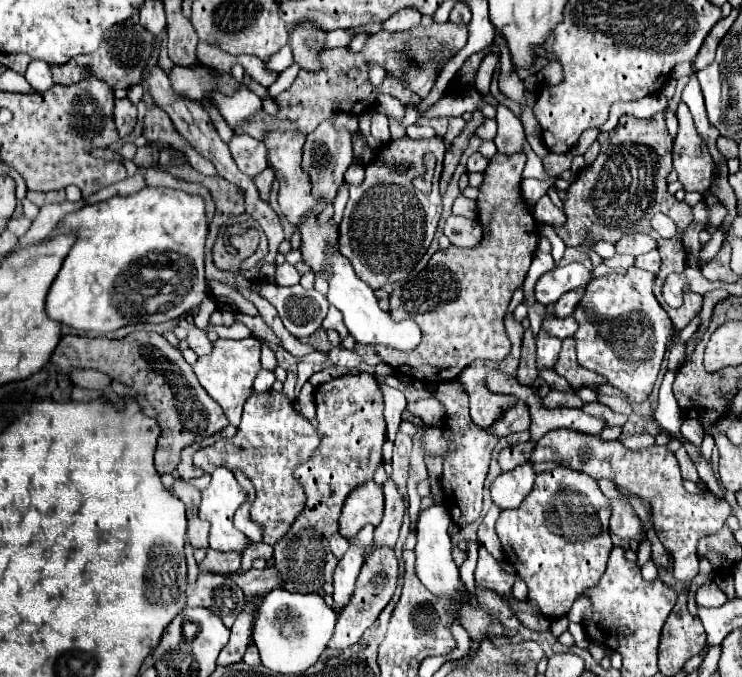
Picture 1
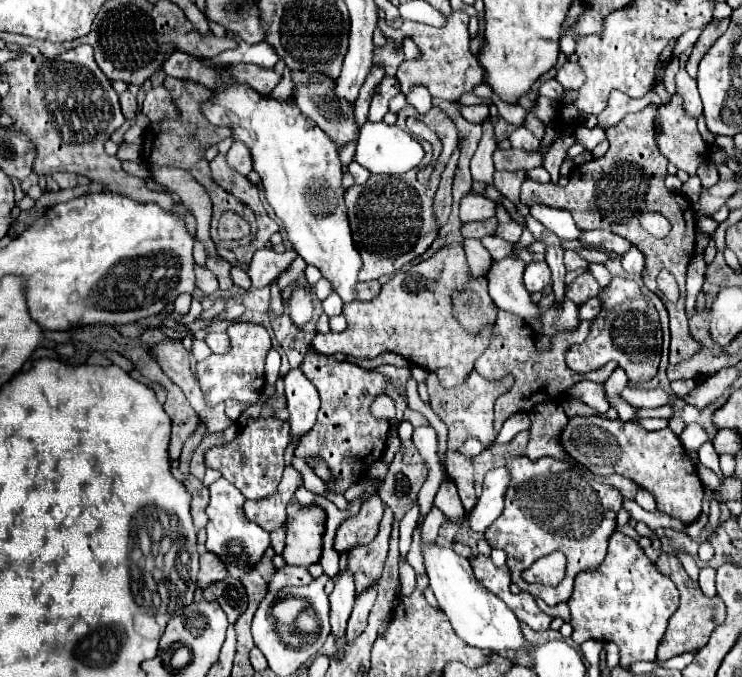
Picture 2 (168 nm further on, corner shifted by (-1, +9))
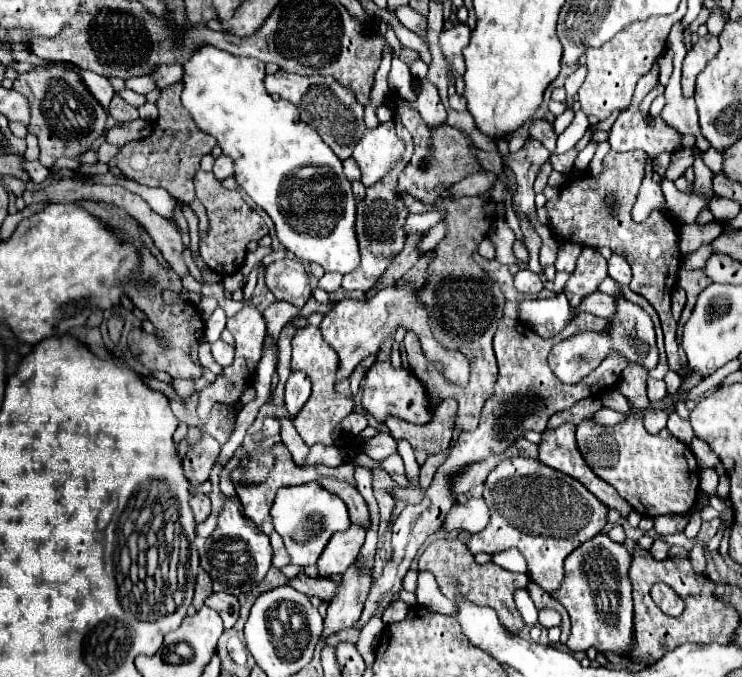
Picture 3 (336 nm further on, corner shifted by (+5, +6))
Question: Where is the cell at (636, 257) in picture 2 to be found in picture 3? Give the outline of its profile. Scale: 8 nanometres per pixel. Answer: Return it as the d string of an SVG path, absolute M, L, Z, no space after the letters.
M613 253L613 257L609 259L609 277L619 281L619 283L629 283L631 281L631 267L621 255Z

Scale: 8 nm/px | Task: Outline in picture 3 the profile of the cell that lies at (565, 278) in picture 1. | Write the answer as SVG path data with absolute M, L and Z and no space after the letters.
M521 269L517 275L515 275L515 287L523 293L529 293L529 295L537 295L541 289L543 289L543 283L539 279L537 273L529 271L529 269Z

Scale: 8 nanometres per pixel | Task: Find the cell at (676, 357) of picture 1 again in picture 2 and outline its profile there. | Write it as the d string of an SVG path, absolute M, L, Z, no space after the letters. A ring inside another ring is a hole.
M647 106L637 114L627 114L617 126L607 128L609 138L609 150L599 160L589 160L581 166L575 166L569 176L567 186L557 184L539 184L535 180L525 180L521 186L521 202L545 202L551 208L569 210L573 214L573 220L579 230L609 230L613 234L619 234L621 238L629 240L633 246L637 246L645 256L645 268L643 268L643 284L655 292L667 306L669 312L669 328L671 328L671 352L669 362L679 364L691 358L699 344L689 338L687 328L687 314L685 314L685 272L687 264L693 256L695 246L695 212L691 210L691 202L681 194L671 194L665 188L665 176L667 176L667 158L659 152L655 144L655 116L657 106ZM645 212L659 212L671 222L671 232L663 240L651 236L645 232L639 224L641 214ZM661 270L669 270L677 284L679 284L679 300L667 302L663 294L657 290L655 278Z

